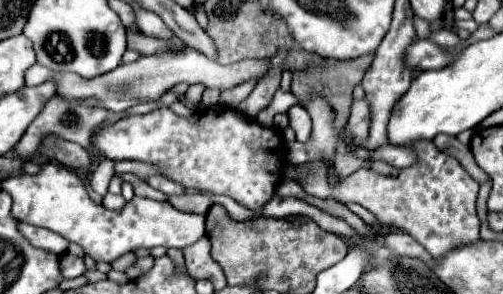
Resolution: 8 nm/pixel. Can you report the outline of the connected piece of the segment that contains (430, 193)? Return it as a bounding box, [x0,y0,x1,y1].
[305,141,479,259]

